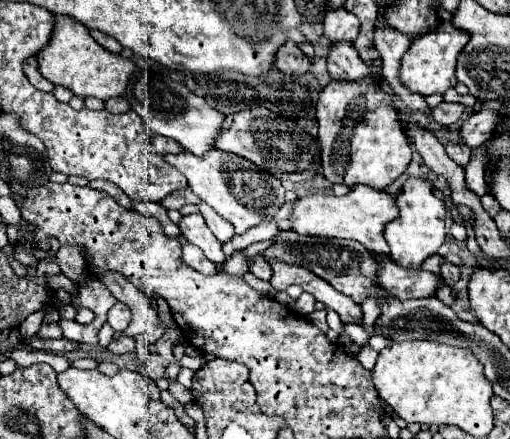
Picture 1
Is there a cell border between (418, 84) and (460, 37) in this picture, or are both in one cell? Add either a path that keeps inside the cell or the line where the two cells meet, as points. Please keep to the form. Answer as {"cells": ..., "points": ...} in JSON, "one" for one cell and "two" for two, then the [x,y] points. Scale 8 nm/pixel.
{"cells":"one","points":[[425,81],[430,70],[441,64]]}

